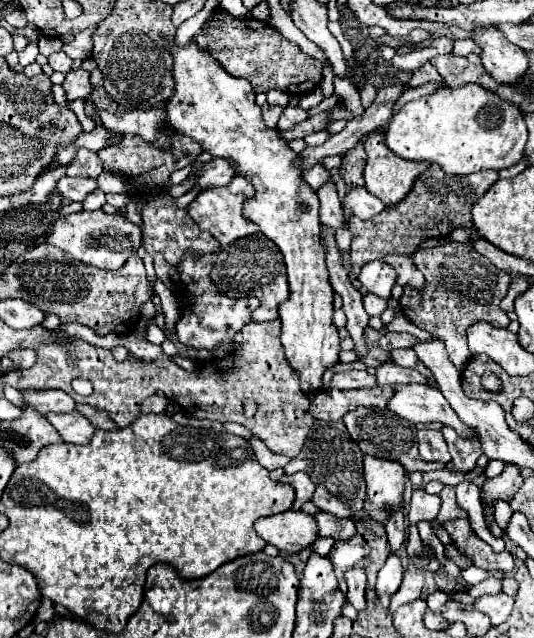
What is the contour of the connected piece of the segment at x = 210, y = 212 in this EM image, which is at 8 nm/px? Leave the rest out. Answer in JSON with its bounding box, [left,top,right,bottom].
[188,176,260,246]

